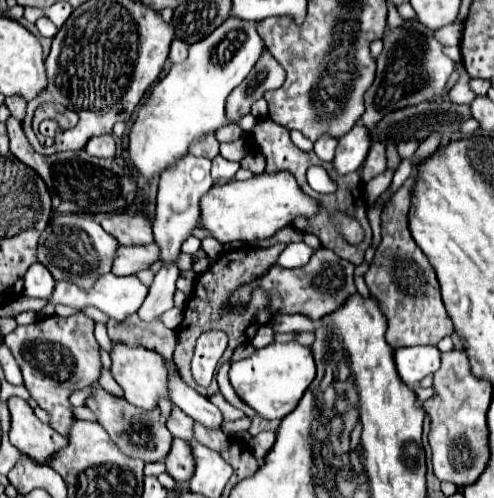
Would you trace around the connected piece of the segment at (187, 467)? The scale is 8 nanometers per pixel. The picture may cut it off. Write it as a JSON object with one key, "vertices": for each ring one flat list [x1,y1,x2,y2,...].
{"vertices":[[174,438,170,454,166,456,164,464,166,464,166,472,176,482,186,482,190,478,190,474,194,472,194,458,192,458,192,450,190,450,188,442]]}

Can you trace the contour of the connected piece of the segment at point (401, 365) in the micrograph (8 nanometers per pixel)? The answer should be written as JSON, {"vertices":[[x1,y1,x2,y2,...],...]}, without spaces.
{"vertices":[[408,346,408,348,398,348,394,352,394,362,400,378,408,384,414,386,418,384,424,376,434,374,440,366,440,350,436,346]]}

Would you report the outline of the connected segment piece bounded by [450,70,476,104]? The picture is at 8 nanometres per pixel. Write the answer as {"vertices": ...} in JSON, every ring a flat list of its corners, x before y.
{"vertices":[[464,70,464,74,458,78,458,82,450,90,450,100,458,102,458,104,466,104,466,102,470,104,474,98,476,98,476,94,470,88,470,76]]}

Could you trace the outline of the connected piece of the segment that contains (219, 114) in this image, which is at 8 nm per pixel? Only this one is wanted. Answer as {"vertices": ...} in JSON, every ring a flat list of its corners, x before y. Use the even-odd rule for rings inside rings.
{"vertices":[[228,18,210,36,190,46,184,64,176,64,170,72,152,86,148,100,140,106,138,116,128,134,128,154,136,170,152,180,164,170,180,162,188,148,218,128,230,124,226,118,226,98,252,70,264,48,254,22],[214,52,214,64,212,64]]}

